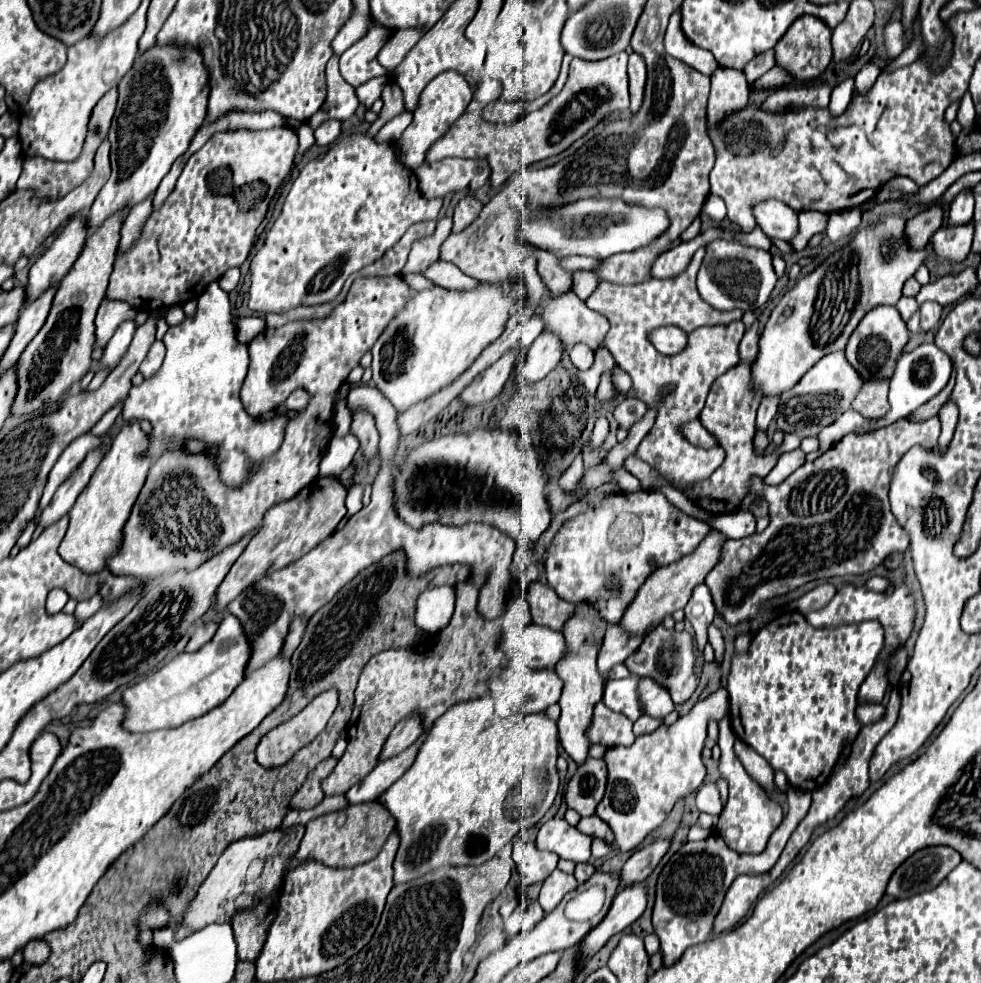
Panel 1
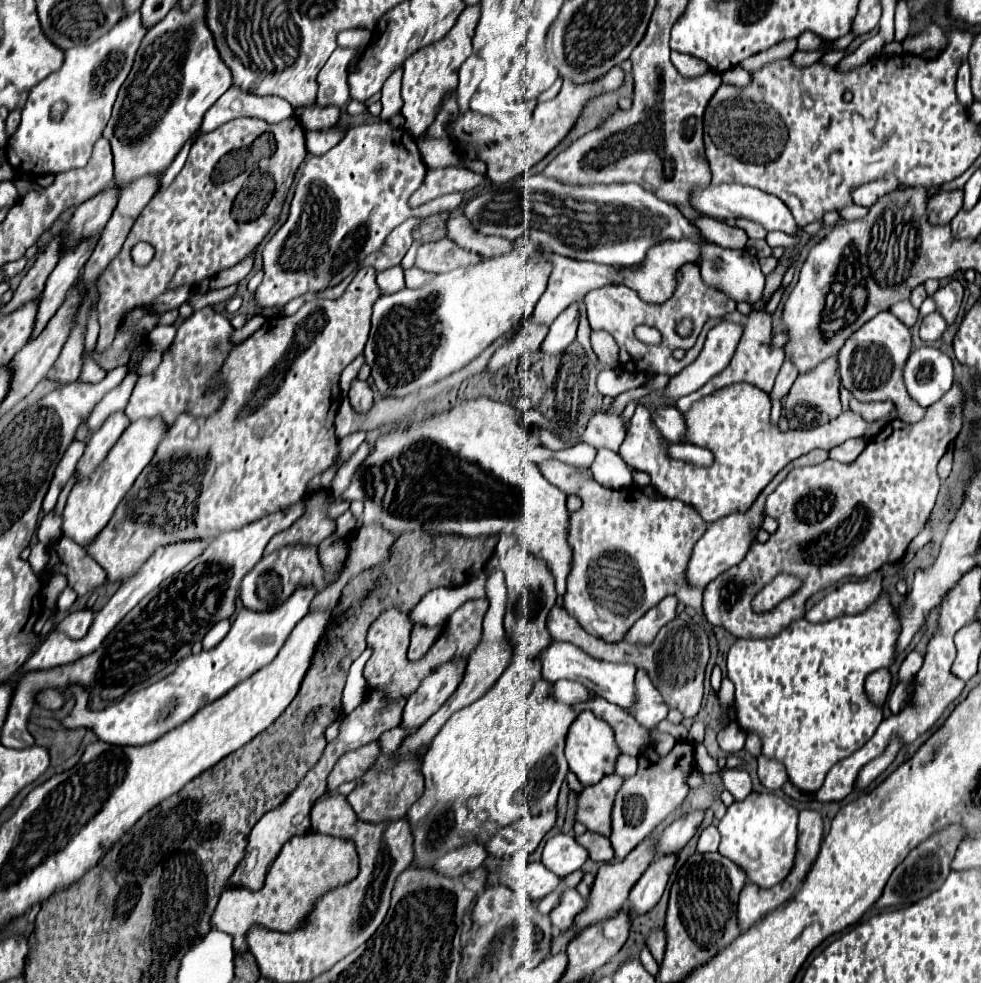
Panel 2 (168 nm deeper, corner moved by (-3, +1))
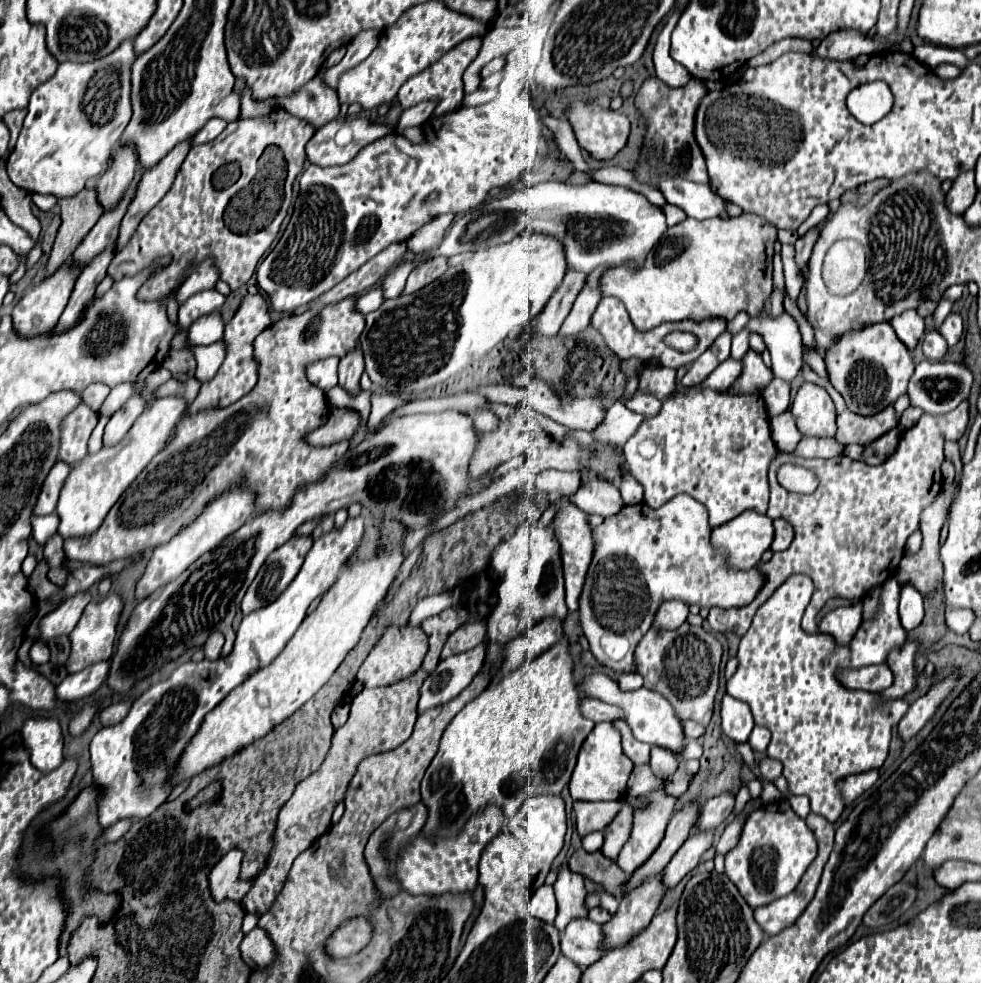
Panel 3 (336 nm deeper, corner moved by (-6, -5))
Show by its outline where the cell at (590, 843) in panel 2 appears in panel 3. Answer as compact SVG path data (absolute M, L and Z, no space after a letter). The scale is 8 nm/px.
M578 848L570 860L568 866L574 874L582 874L584 878L600 884L604 888L604 892L622 898L622 884L628 880L622 870L618 868L616 862L604 858L600 852L588 854L584 848Z

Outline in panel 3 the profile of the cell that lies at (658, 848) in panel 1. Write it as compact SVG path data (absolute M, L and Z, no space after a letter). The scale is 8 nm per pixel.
M722 792L722 794L710 798L702 806L702 812L700 812L696 828L698 830L718 828L732 814L732 808L734 808L734 792Z

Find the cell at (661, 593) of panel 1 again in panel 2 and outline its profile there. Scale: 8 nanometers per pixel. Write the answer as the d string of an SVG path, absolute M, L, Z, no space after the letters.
M815 449L793 462L790 462L766 486L763 492L761 492L761 496L753 502L753 506L751 506L747 512L731 514L731 516L725 516L723 520L719 520L719 522L711 524L711 526L707 528L707 532L699 538L699 542L695 544L695 548L693 548L691 560L689 560L687 570L685 570L687 584L693 584L695 588L705 588L711 580L715 580L715 576L719 576L719 574L721 574L721 572L725 572L727 568L731 568L731 566L739 564L739 562L741 562L741 558L747 554L749 544L755 540L755 530L761 526L761 520L763 520L763 500L765 500L765 496L773 492L773 490L775 490L775 488L785 479L787 474L793 468L819 464L828 459L828 456L827 451Z

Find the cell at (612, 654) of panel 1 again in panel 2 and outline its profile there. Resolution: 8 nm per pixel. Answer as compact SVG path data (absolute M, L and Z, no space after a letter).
M665 596L657 606L653 606L645 616L641 616L625 634L629 644L651 644L657 632L675 618L675 596Z

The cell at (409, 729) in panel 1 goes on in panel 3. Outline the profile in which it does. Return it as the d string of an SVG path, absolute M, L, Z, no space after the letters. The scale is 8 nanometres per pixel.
M486 642L478 644L468 652L454 654L442 660L420 688L418 710L422 712L426 708L440 706L458 696L472 682L474 674L482 670L484 658L486 658Z

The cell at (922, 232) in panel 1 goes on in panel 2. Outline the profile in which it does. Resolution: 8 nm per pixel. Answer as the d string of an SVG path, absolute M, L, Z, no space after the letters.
M961 190L937 192L927 202L927 220L929 224L935 224L935 226L949 224L951 218L961 210L961 206L963 206Z

